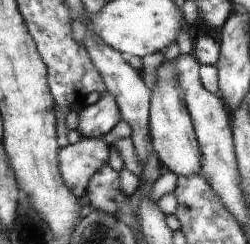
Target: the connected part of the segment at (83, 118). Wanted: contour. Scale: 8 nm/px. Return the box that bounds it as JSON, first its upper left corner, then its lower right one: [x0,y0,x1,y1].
[77,92,122,139]

